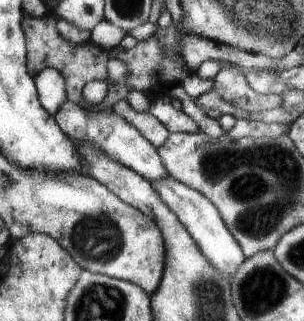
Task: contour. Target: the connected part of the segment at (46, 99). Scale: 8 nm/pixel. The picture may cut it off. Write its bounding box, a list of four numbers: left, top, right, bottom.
[34,68,67,115]

